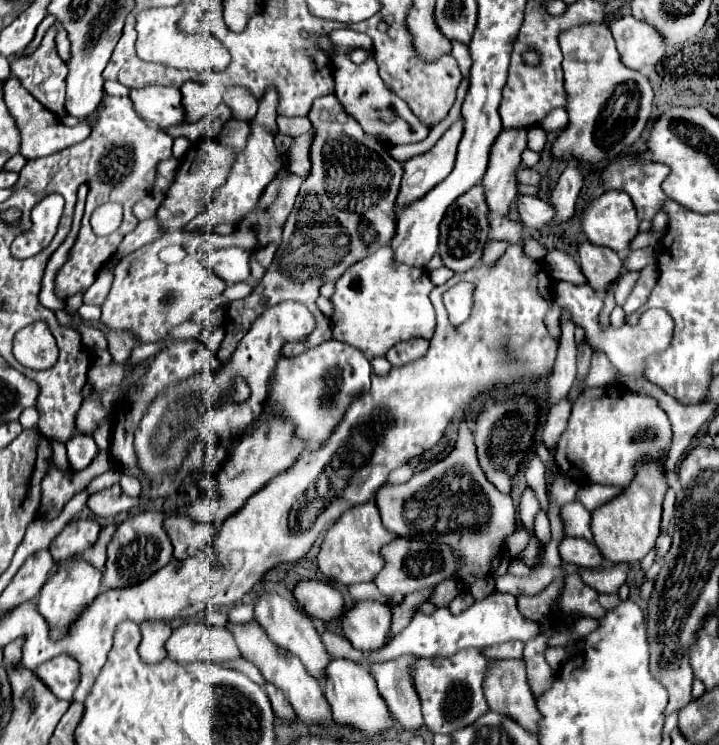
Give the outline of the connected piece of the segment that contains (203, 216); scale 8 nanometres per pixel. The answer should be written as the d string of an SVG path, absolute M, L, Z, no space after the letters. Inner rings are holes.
M268 89L264 93L264 101L258 107L256 117L250 121L250 135L246 141L244 151L238 155L238 159L232 165L232 171L228 175L228 181L212 195L212 201L208 205L208 209L204 213L200 213L196 219L192 219L184 231L194 231L198 227L214 227L220 223L230 223L236 225L240 219L244 219L244 215L248 211L252 211L260 199L260 195L264 193L266 185L276 177L278 169L282 167L282 157L274 147L274 135L278 133L276 127L276 103L278 103L278 95L276 91Z

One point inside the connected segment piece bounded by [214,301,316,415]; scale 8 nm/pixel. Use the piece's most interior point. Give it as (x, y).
(257, 353)

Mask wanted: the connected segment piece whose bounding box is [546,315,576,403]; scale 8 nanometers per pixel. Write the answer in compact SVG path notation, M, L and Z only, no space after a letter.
M562 315L562 343L558 347L558 359L554 365L554 373L548 379L548 395L550 403L558 403L568 395L572 383L576 379L576 341L574 341L574 323L570 317Z

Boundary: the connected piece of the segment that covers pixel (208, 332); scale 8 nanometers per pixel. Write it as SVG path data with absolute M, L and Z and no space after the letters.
M218 325L218 327L214 327L214 329L204 329L202 335L200 335L200 341L202 341L212 353L216 353L218 347L220 347L220 343L222 343L222 339L224 339L224 335L226 335L224 327Z

